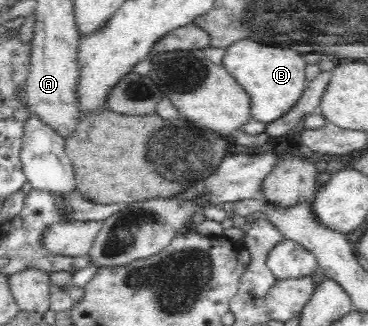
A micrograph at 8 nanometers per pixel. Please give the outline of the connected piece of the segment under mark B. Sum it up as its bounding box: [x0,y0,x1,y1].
[221,38,307,124]

